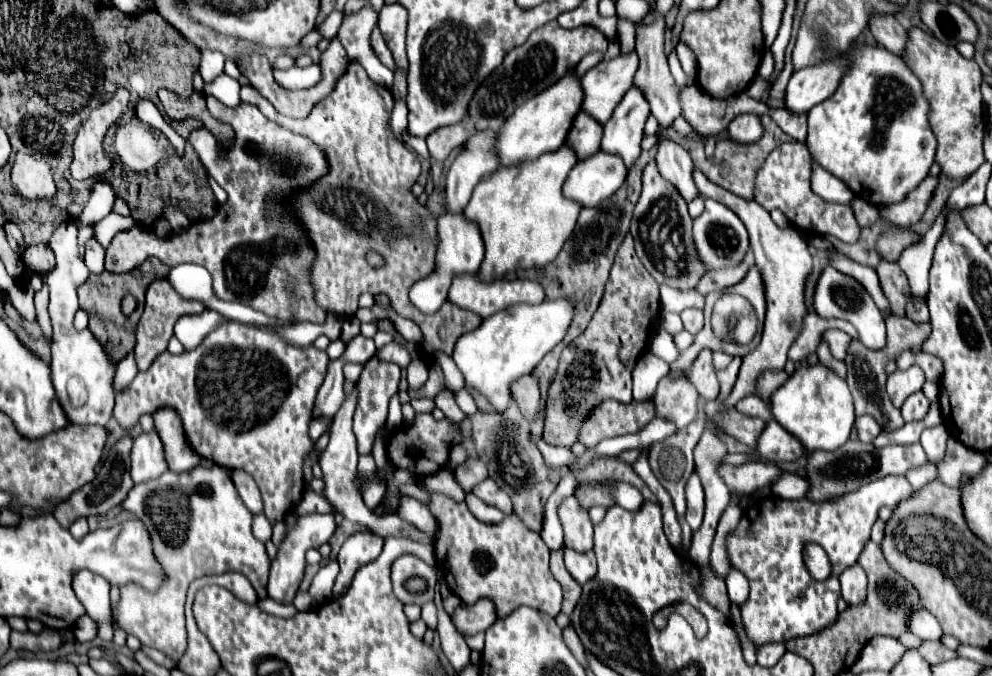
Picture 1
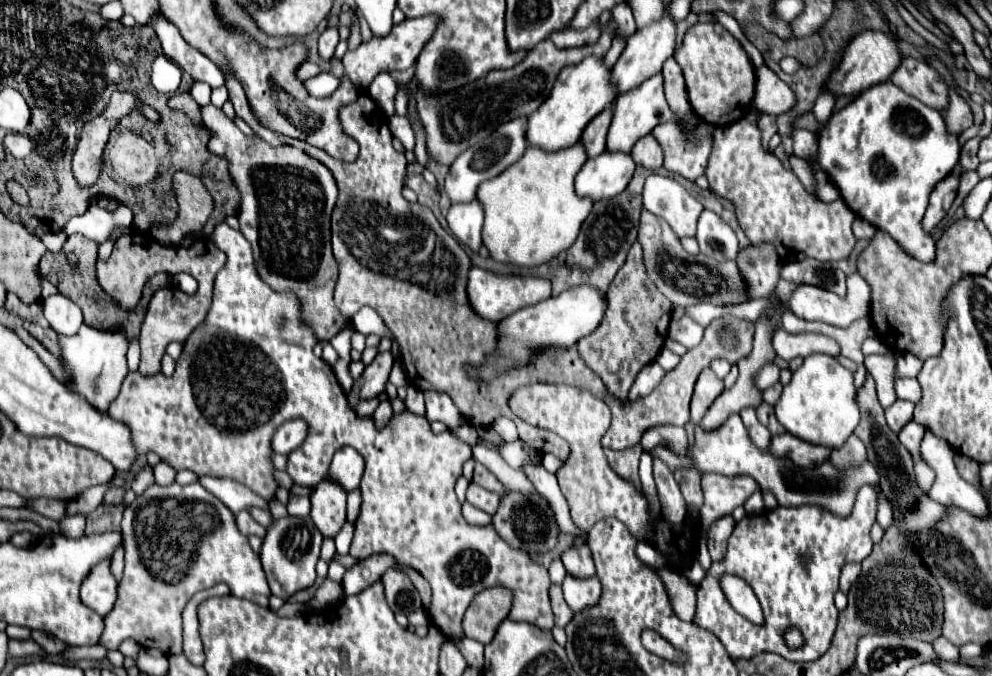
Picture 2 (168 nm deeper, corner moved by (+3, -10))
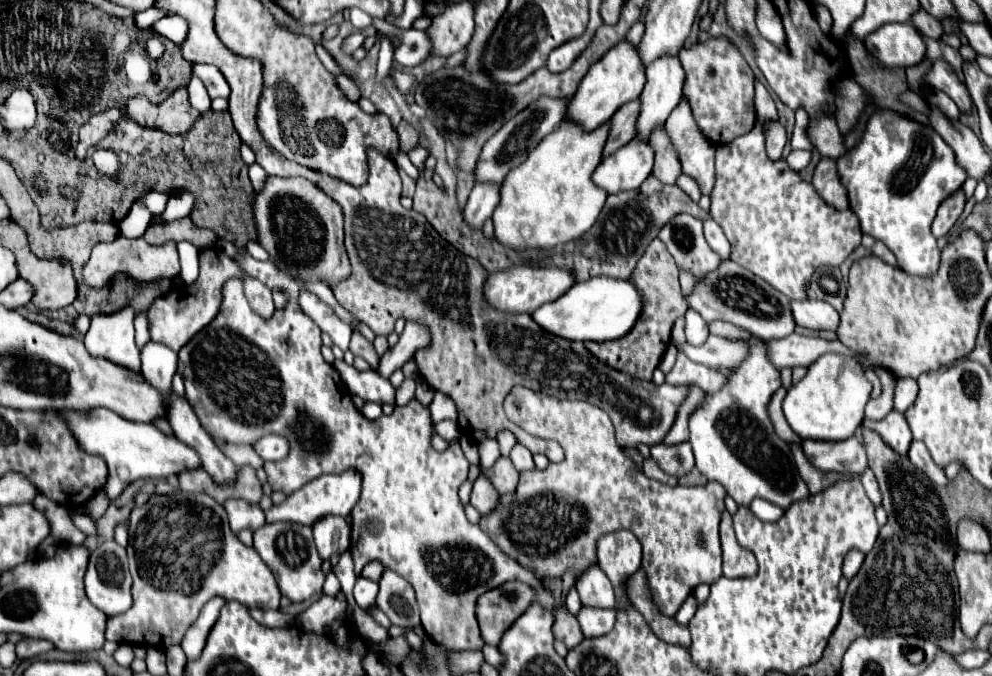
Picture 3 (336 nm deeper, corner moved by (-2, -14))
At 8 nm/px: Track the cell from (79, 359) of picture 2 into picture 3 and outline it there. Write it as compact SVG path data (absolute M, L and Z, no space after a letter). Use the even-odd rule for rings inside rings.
M132 306L114 314L96 314L84 336L84 346L92 356L102 356L114 364L140 370L140 350L134 342Z

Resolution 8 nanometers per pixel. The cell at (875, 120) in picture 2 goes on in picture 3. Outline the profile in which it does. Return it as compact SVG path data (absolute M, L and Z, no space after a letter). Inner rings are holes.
M878 112L868 120L862 142L838 160L838 174L844 188L848 190L850 210L858 216L862 232L882 240L894 252L904 272L914 276L932 276L940 262L940 250L936 246L936 238L930 232L932 220L940 202L952 192L960 190L966 180L966 172L956 164L954 150L950 150L942 136L936 134L936 130L924 128L922 124L908 118L892 116L892 112Z

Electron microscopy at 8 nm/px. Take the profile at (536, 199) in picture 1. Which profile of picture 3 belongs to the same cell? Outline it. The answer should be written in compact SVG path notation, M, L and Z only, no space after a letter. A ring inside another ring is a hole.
M560 122L560 126L550 132L538 148L510 174L502 184L502 200L496 208L494 220L494 234L496 238L510 248L554 248L556 244L566 244L570 240L580 238L590 226L594 226L604 202L606 192L592 182L592 174L596 166L602 162L602 146L606 144L610 132L610 122L598 126L598 130L586 132L582 126L574 126L574 122Z

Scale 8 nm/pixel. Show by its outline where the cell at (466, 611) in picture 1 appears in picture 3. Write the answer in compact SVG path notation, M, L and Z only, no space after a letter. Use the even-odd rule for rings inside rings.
M504 582L502 586L484 592L478 598L476 614L480 632L486 644L498 646L502 634L516 622L518 616L534 602L534 588L524 582Z

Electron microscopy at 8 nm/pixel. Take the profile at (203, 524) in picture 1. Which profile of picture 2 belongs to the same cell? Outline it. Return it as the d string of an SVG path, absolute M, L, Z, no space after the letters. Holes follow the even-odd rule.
M173 482L171 486L153 484L141 496L135 498L123 512L121 522L123 546L125 546L125 572L117 590L117 600L113 610L103 618L105 628L99 638L99 644L105 648L119 648L119 644L127 638L135 640L145 648L157 648L163 654L181 654L181 612L191 596L203 588L211 588L219 582L229 584L231 594L243 600L251 600L259 606L269 604L269 586L265 580L265 572L261 570L259 556L251 550L249 540L237 530L235 514L211 492L207 492L199 482L181 486ZM165 500L173 500L175 506L163 506ZM219 520L219 526L215 524Z

